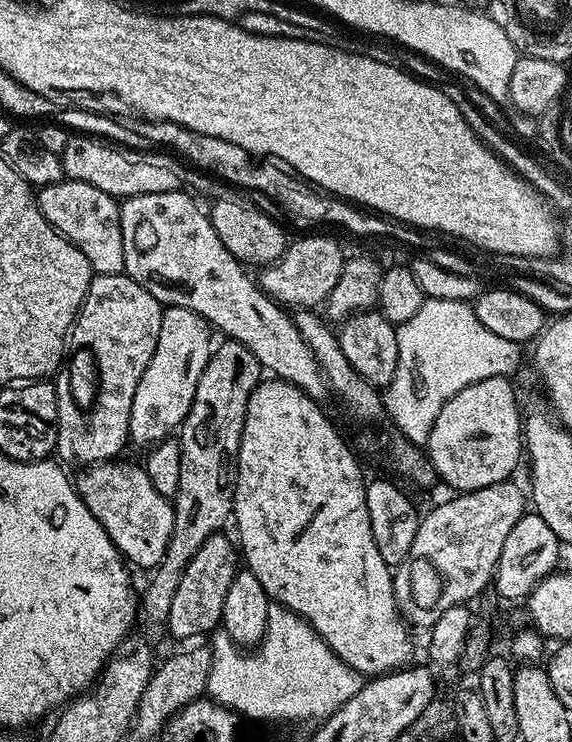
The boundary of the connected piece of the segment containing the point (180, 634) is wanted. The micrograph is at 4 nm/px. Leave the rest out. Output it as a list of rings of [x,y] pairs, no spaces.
[[[217,534],[206,538],[198,549],[198,554],[190,558],[190,566],[186,566],[186,574],[182,574],[182,582],[178,582],[178,594],[174,594],[174,602],[170,602],[167,635],[177,636],[180,640],[188,640],[191,636],[200,636],[219,625],[222,618],[222,602],[226,602],[226,590],[230,590],[230,582],[234,582],[238,571],[238,548],[224,537]]]

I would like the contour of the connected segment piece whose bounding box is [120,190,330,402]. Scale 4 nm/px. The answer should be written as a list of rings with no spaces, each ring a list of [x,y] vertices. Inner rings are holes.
[[[187,191],[167,192],[166,194],[142,194],[141,196],[127,197],[120,204],[120,221],[122,222],[122,254],[124,255],[124,271],[123,275],[129,276],[134,282],[138,282],[138,286],[142,286],[150,294],[154,294],[154,298],[160,301],[161,305],[169,308],[185,308],[186,310],[194,310],[194,314],[198,314],[217,333],[223,334],[227,339],[242,342],[242,346],[246,346],[246,350],[250,350],[250,354],[254,354],[254,358],[258,358],[261,369],[265,373],[271,374],[275,379],[283,380],[285,384],[293,384],[303,390],[311,400],[324,402],[329,399],[330,389],[328,382],[324,378],[324,371],[318,366],[318,362],[314,358],[314,354],[310,350],[310,346],[306,346],[306,342],[302,338],[302,334],[298,334],[298,326],[295,319],[291,315],[287,316],[285,309],[277,304],[271,296],[267,296],[260,288],[259,283],[255,279],[248,277],[249,269],[240,261],[234,258],[234,254],[230,254],[230,250],[226,250],[226,246],[222,246],[222,238],[218,238],[218,234],[212,225],[212,217],[207,211],[204,212],[196,205],[196,200],[192,196],[187,196]]]

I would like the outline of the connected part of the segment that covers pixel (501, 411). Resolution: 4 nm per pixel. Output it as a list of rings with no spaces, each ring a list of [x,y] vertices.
[[[491,376],[482,382],[474,382],[470,386],[466,386],[466,390],[462,390],[458,394],[454,394],[454,398],[450,398],[450,402],[446,402],[446,406],[442,406],[442,414],[438,414],[438,418],[434,422],[434,430],[430,430],[430,434],[426,437],[426,455],[432,461],[432,468],[436,472],[437,477],[441,481],[445,480],[450,487],[456,488],[457,493],[473,492],[479,488],[486,486],[494,486],[498,482],[509,479],[516,468],[516,463],[522,460],[522,411],[516,405],[516,392],[512,389],[513,381],[507,376]]]

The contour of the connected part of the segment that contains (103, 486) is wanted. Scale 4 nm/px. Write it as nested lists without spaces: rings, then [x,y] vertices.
[[[124,458],[101,460],[99,464],[81,467],[80,473],[74,476],[74,487],[125,561],[154,570],[170,546],[176,509],[169,497],[154,490],[154,482],[150,482],[147,470],[139,463],[120,459]]]

